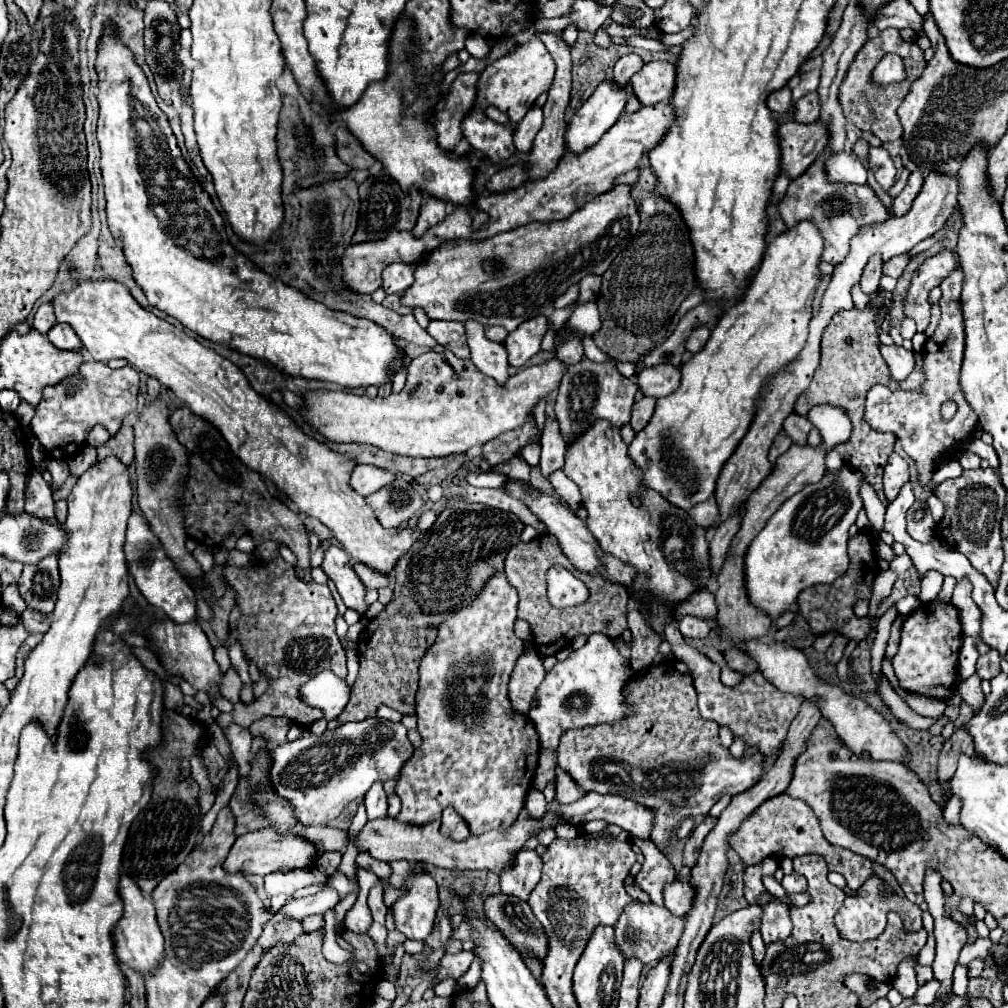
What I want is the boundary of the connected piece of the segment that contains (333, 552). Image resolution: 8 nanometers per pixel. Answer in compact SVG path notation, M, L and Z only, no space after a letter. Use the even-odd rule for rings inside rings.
M328 547L322 569L334 581L346 607L354 609L360 617L366 615L366 611L368 611L368 603L364 601L366 589L364 589L364 583L360 581L360 577L356 575L356 571L352 569L348 553L340 547Z

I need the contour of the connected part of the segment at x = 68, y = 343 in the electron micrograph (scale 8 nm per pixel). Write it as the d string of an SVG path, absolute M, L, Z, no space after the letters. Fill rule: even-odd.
M54 325L46 337L54 347L62 351L82 351L80 341L76 341L76 333L72 333L72 327L68 325Z

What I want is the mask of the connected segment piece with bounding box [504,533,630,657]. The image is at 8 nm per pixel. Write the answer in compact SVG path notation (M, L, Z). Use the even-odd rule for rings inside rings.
M546 533L546 535L538 535L530 543L520 541L520 543L512 545L512 549L506 555L504 565L506 565L504 571L506 571L510 585L514 585L520 595L518 619L526 619L532 625L534 646L540 655L544 655L544 657L555 655L562 649L562 646L568 644L577 635L604 633L610 637L620 637L622 631L628 627L628 623L626 623L628 599L630 599L630 597L626 597L628 591L622 585L612 585L612 583L604 581L602 577L592 577L588 573L580 573L578 569L574 569L574 565L564 557L554 535ZM554 563L568 569L574 577L578 577L588 587L588 591L590 591L588 601L584 601L582 605L564 607L564 609L556 609L550 605L546 587L544 587L544 577Z

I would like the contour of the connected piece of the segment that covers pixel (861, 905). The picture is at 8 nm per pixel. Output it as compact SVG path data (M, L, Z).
M870 877L862 889L858 889L858 897L846 897L844 905L840 907L840 911L836 913L836 927L840 929L840 935L844 939L852 939L852 941L865 941L877 938L883 933L887 924L887 913L896 911L902 919L904 927L908 931L918 931L922 927L922 911L918 905L910 903L904 897L896 897L896 895L882 895L878 893L884 887L884 881L878 877Z

